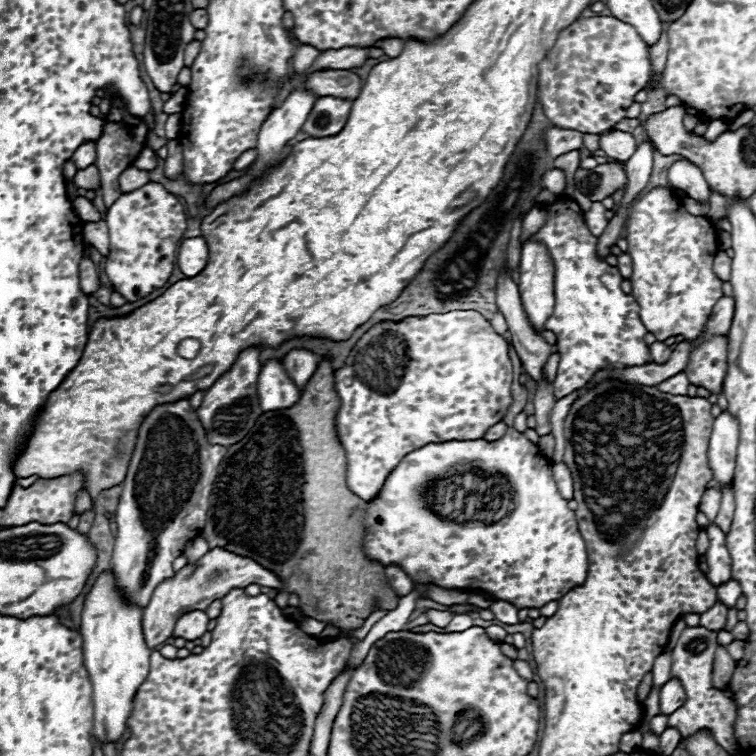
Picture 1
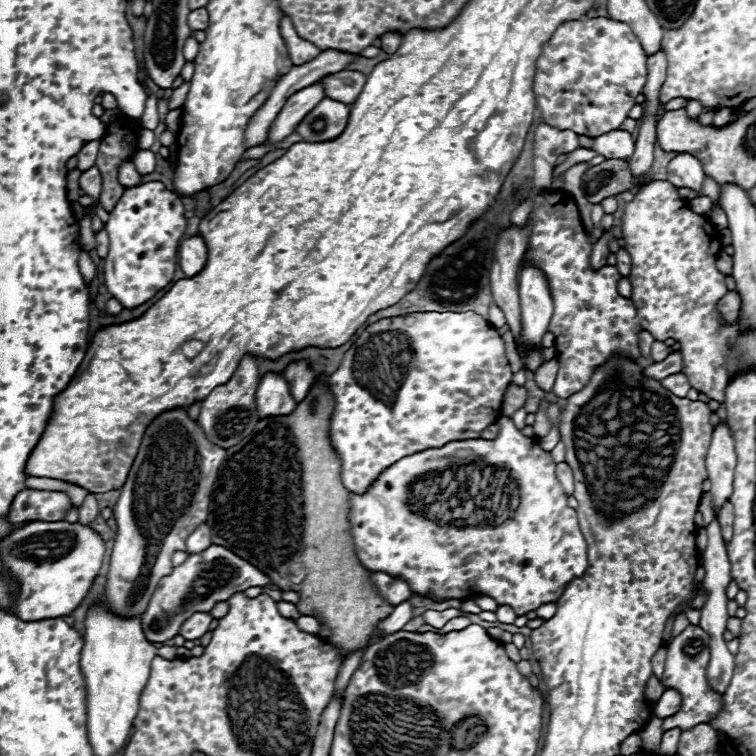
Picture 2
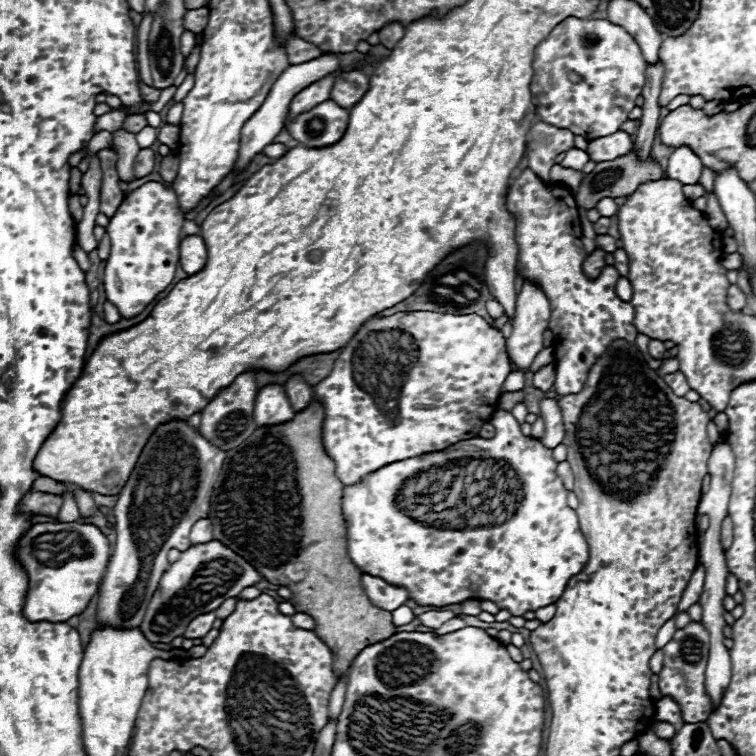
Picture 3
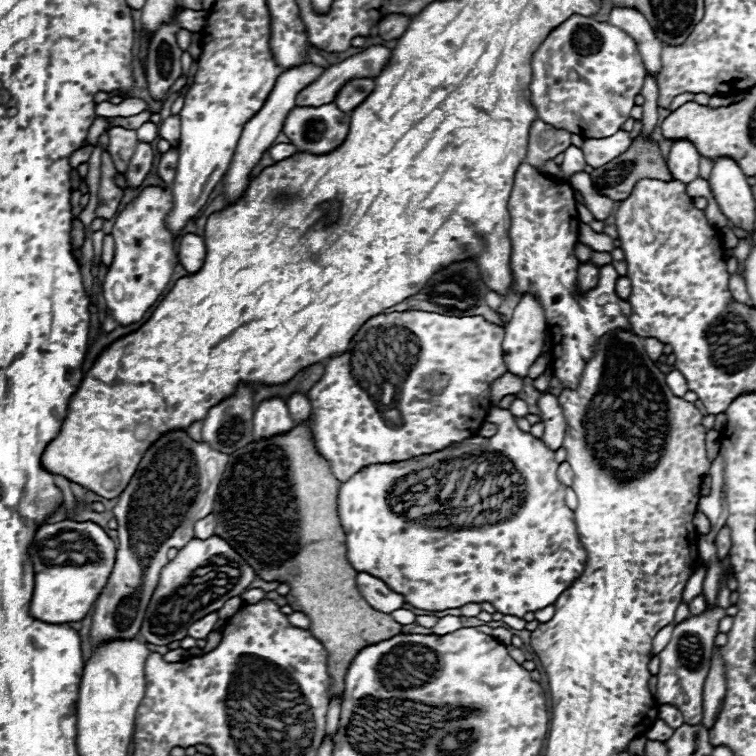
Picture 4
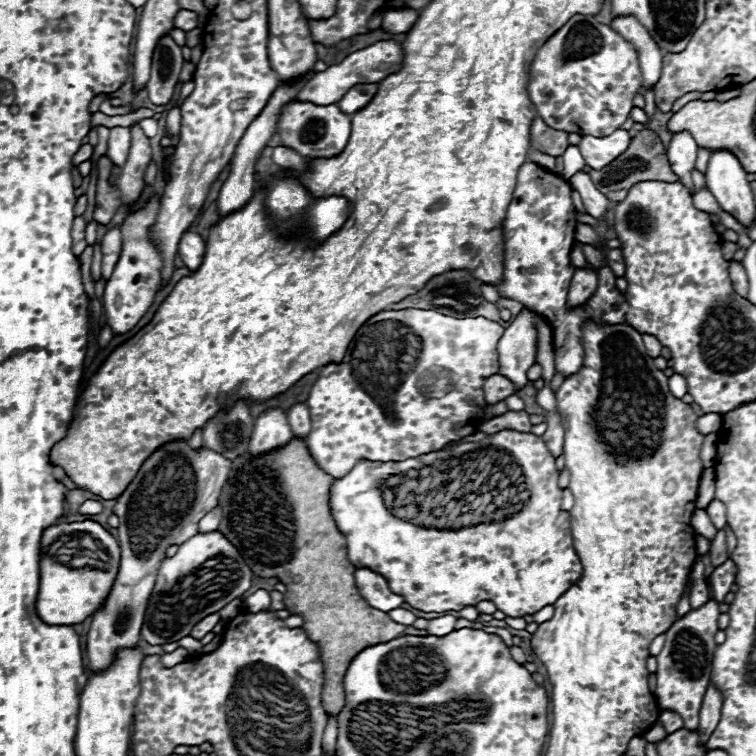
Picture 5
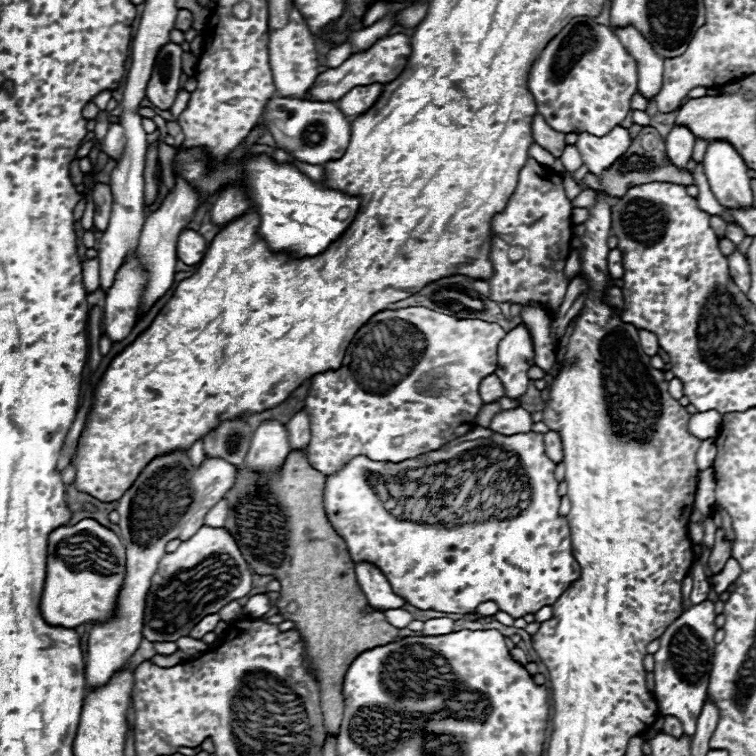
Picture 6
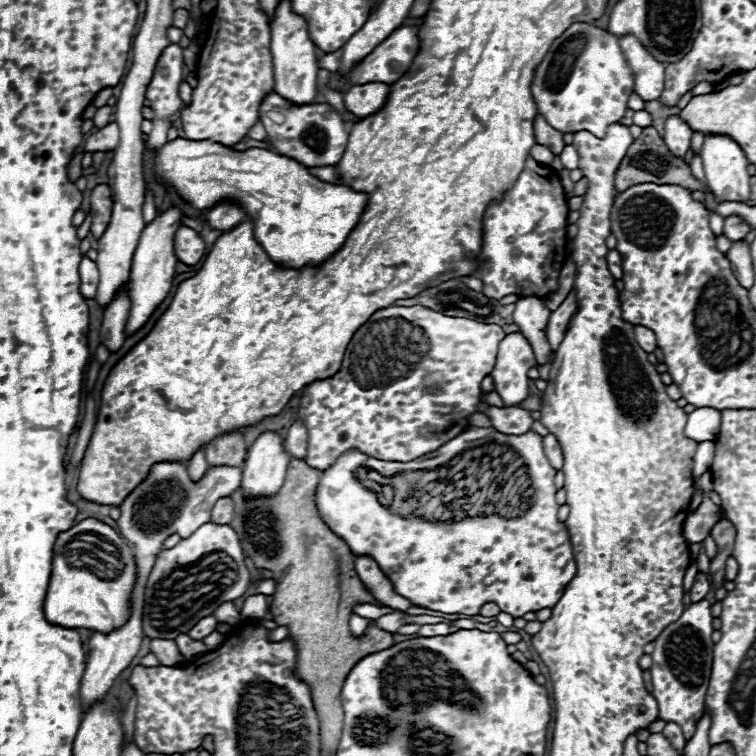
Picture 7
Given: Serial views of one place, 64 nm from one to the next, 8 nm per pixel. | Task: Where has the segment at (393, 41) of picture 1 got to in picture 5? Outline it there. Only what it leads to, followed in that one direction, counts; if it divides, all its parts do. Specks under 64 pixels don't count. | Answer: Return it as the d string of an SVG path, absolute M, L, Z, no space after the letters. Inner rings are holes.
M388 10L384 16L382 16L382 32L386 34L402 34L402 32L408 32L412 28L412 24L416 22L418 18L418 10Z

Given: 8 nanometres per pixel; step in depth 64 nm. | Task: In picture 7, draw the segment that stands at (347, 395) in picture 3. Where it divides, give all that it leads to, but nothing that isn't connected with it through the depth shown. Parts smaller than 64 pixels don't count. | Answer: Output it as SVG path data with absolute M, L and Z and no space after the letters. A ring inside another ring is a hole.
M388 306L382 308L378 312L374 312L368 322L364 322L356 334L352 336L344 360L342 360L342 368L338 370L338 374L334 374L332 378L324 378L320 382L312 382L304 388L304 396L300 400L300 410L298 410L298 418L304 420L306 428L308 428L308 454L306 454L306 462L312 468L318 470L328 470L346 450L362 450L362 454L370 454L372 458L386 458L388 462L408 462L414 460L418 456L424 456L428 452L438 450L442 444L446 444L448 440L456 438L458 434L462 434L464 430L468 430L468 418L478 410L480 404L480 382L484 376L488 376L494 370L496 364L496 352L498 352L498 344L504 338L504 330L498 324L484 324L484 322L476 322L476 320L468 320L468 318L454 318L454 316L444 316L440 312L434 312L430 308L424 306Z

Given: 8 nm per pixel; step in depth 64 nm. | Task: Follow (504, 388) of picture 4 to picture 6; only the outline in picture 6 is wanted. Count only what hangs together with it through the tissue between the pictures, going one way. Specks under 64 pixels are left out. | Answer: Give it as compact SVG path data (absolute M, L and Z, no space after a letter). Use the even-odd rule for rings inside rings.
M490 374L490 376L486 376L482 380L482 384L480 384L480 396L482 396L484 404L494 402L494 400L498 400L498 398L504 396L504 386L502 386L502 382L500 382L500 378L496 374Z

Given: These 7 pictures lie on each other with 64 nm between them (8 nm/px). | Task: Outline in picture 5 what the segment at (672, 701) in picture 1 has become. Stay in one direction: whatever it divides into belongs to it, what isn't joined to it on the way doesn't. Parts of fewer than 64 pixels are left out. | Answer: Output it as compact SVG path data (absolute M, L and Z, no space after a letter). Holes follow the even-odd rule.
M662 710L660 712L660 722L662 722L662 726L666 728L668 734L672 734L672 732L676 732L676 730L680 730L684 726L682 718L672 710Z

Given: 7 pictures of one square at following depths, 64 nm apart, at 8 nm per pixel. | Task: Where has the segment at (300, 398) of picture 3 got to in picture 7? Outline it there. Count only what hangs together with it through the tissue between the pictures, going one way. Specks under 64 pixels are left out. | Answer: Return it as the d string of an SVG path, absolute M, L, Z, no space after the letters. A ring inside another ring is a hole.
M296 420L286 434L286 442L284 442L286 450L290 456L296 458L306 458L306 446L308 446L308 430L302 424L302 420Z

